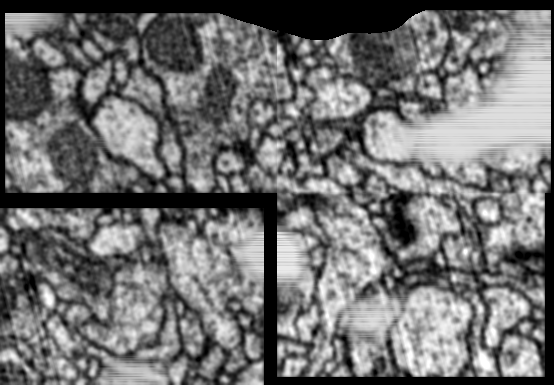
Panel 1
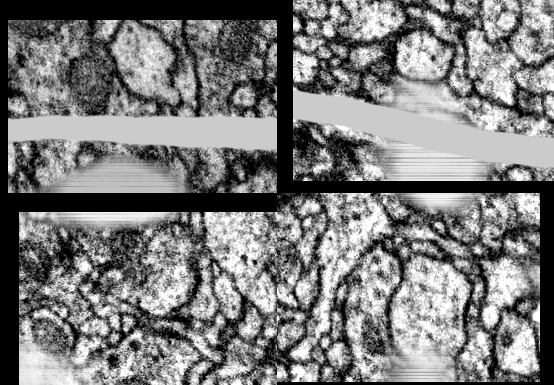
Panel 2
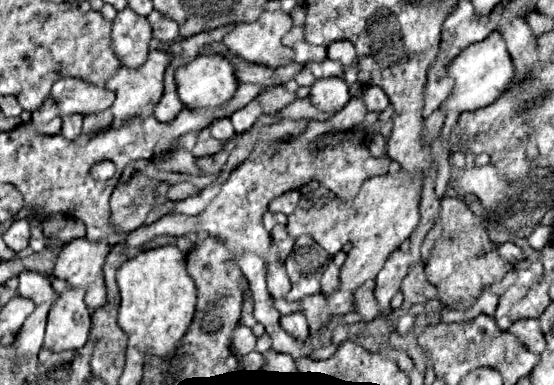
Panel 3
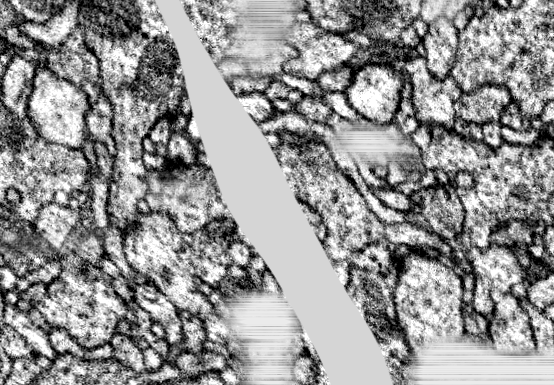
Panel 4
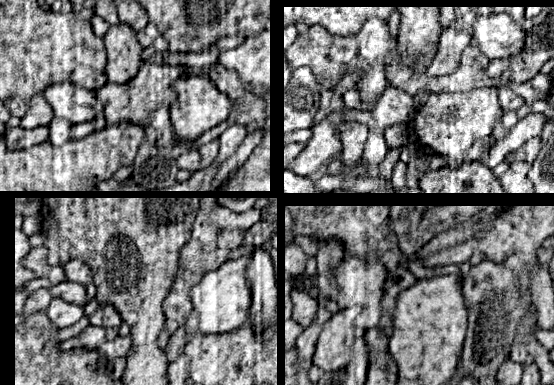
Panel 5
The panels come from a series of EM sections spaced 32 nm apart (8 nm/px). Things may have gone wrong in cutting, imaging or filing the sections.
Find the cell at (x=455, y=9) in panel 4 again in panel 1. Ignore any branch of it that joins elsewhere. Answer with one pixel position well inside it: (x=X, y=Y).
(x=493, y=42)

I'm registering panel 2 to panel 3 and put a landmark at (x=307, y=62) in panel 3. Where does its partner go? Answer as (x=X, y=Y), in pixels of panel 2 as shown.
(x=322, y=37)

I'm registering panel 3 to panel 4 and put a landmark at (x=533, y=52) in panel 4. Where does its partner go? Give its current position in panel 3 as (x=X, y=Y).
(x=31, y=45)

